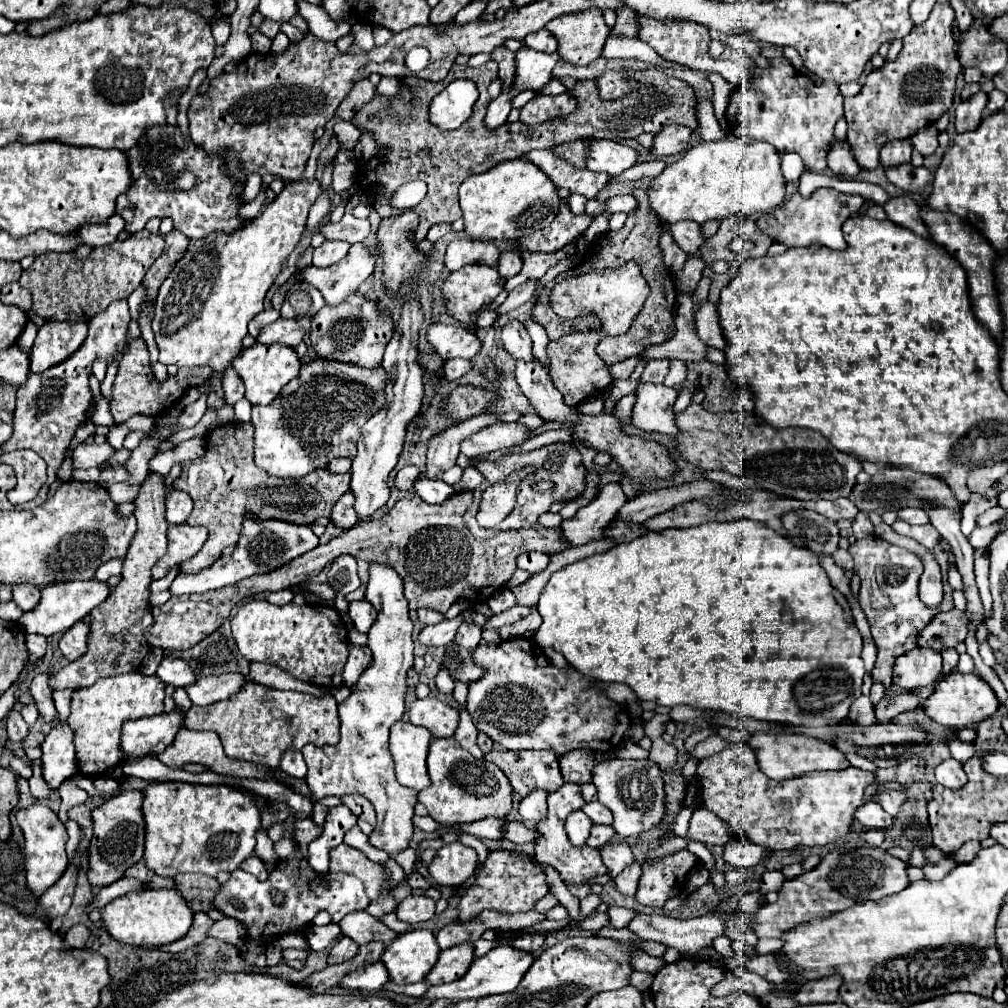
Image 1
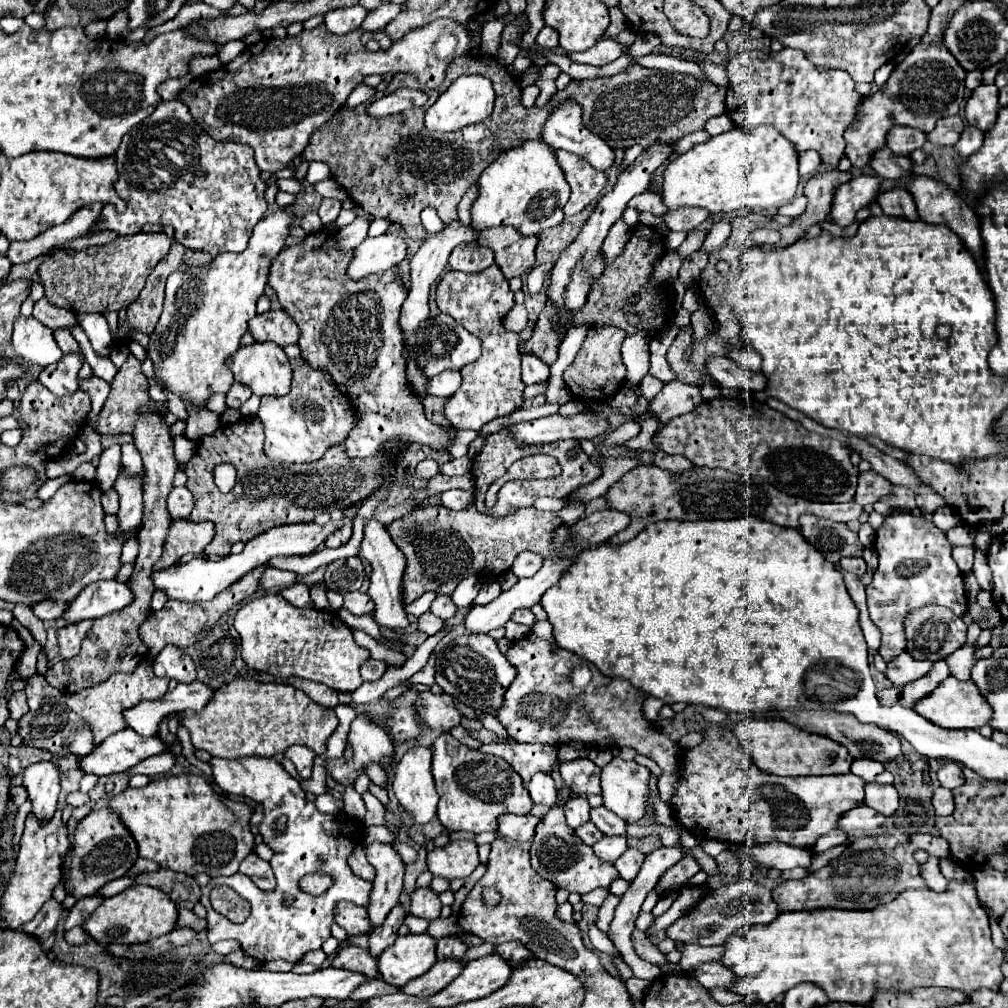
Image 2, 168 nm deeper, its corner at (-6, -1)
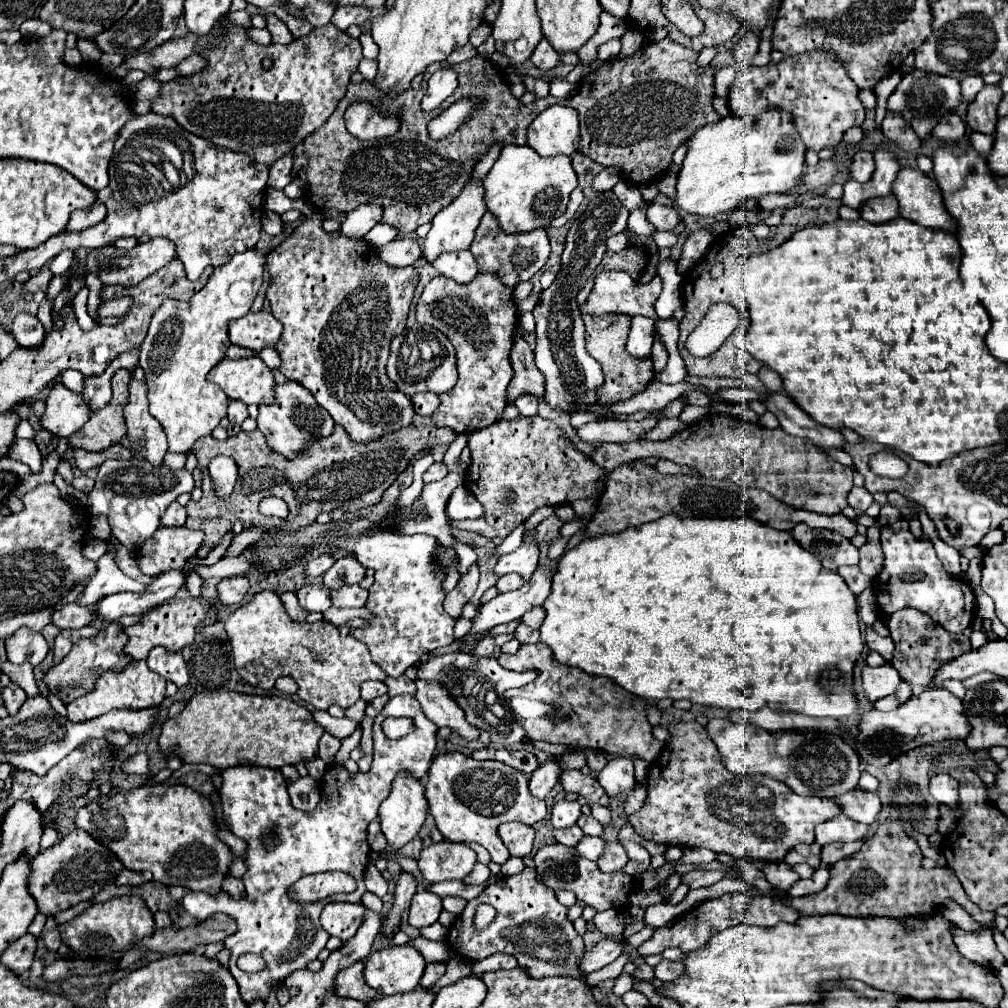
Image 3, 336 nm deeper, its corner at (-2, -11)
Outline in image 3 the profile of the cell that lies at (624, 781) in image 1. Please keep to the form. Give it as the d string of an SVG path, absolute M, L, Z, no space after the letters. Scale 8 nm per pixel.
M626 758L608 760L608 764L598 774L598 782L606 790L608 796L630 792L636 784L632 760L626 760Z

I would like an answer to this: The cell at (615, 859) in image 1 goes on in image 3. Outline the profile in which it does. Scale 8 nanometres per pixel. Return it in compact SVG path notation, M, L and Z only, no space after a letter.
M582 836L582 840L574 846L574 850L580 856L596 862L598 856L602 854L602 850L604 850L604 842L602 842L602 838L596 838L596 836Z

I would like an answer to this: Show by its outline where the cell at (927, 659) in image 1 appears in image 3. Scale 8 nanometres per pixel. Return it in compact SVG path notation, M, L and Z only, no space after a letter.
M884 664L880 668L862 668L862 688L864 696L874 704L878 698L884 698L896 690L896 686L902 682L900 674L890 666Z

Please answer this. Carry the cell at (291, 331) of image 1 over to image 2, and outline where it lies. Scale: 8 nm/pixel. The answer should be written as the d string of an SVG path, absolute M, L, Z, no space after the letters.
M270 310L266 314L256 314L248 322L248 326L256 342L276 342L278 346L288 346L296 344L300 338L296 322L284 310Z

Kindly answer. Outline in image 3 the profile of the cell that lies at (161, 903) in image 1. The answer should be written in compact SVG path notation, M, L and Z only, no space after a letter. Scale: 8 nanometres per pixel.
M116 896L102 904L92 904L88 910L58 926L62 942L80 956L102 958L116 950L128 948L154 932L154 918L140 896Z

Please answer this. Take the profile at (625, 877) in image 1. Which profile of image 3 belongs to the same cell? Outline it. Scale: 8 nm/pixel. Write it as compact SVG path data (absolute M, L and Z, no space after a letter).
M604 840L604 856L600 856L600 860L596 862L598 868L602 872L616 872L616 870L622 870L626 862L628 862L628 856L620 846L620 842Z

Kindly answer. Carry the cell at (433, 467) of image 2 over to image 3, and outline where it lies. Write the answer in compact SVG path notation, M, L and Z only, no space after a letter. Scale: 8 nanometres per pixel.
M434 462L426 472L424 472L424 482L434 482L440 480L448 474L448 466L444 462Z

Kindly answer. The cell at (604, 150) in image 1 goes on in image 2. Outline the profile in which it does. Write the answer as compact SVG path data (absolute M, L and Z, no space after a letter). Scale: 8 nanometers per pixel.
M564 102L548 118L542 140L552 146L586 158L596 170L610 170L614 166L614 150L582 122L582 110L576 102Z

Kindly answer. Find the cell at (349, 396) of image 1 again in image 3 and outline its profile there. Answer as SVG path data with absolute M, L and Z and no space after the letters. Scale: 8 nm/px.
M284 382L274 388L274 402L270 406L260 404L260 414L256 418L258 430L266 436L268 446L282 456L294 458L306 444L310 444L316 436L328 436L334 430L332 416L316 404L314 396L302 388L298 382Z

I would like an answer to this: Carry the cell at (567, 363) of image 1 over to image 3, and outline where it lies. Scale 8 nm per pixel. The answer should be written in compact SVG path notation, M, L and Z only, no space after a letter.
M582 314L582 320L586 324L586 350L592 354L592 358L602 366L604 372L604 386L598 392L598 398L602 404L612 404L620 400L628 400L634 394L642 392L648 382L654 378L654 368L650 358L634 358L626 352L626 340L630 332L630 316L590 316Z

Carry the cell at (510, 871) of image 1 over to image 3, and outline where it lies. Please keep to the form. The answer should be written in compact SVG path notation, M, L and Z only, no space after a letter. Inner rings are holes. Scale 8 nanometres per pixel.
M528 866L524 872L516 876L498 878L478 898L470 900L464 912L456 918L456 922L448 930L448 940L450 940L448 944L454 952L458 952L462 958L470 962L484 960L498 952L506 952L516 956L518 966L524 968L532 978L568 974L586 982L586 974L578 970L578 960L584 954L584 942L566 914L568 908L556 900L550 888L544 888L544 884L536 880L534 868ZM480 904L494 906L496 918L490 922L488 928L478 932L474 928L474 914Z

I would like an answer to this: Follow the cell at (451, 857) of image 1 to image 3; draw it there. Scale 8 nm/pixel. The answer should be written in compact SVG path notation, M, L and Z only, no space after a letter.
M448 840L422 848L418 858L418 868L428 882L462 880L470 874L474 864L476 852L468 844L456 844Z

